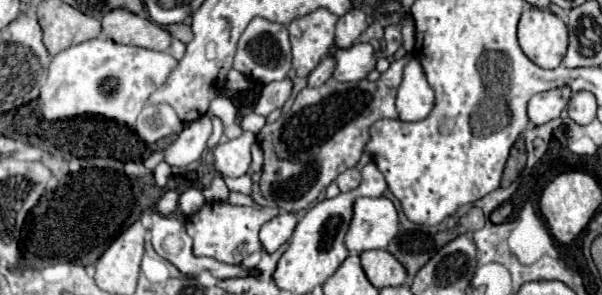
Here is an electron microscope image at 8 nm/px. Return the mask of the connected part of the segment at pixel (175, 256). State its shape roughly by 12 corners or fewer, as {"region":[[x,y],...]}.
{"region":[[152,211],[152,247],[182,275],[244,277],[242,265],[196,257],[186,223]]}

